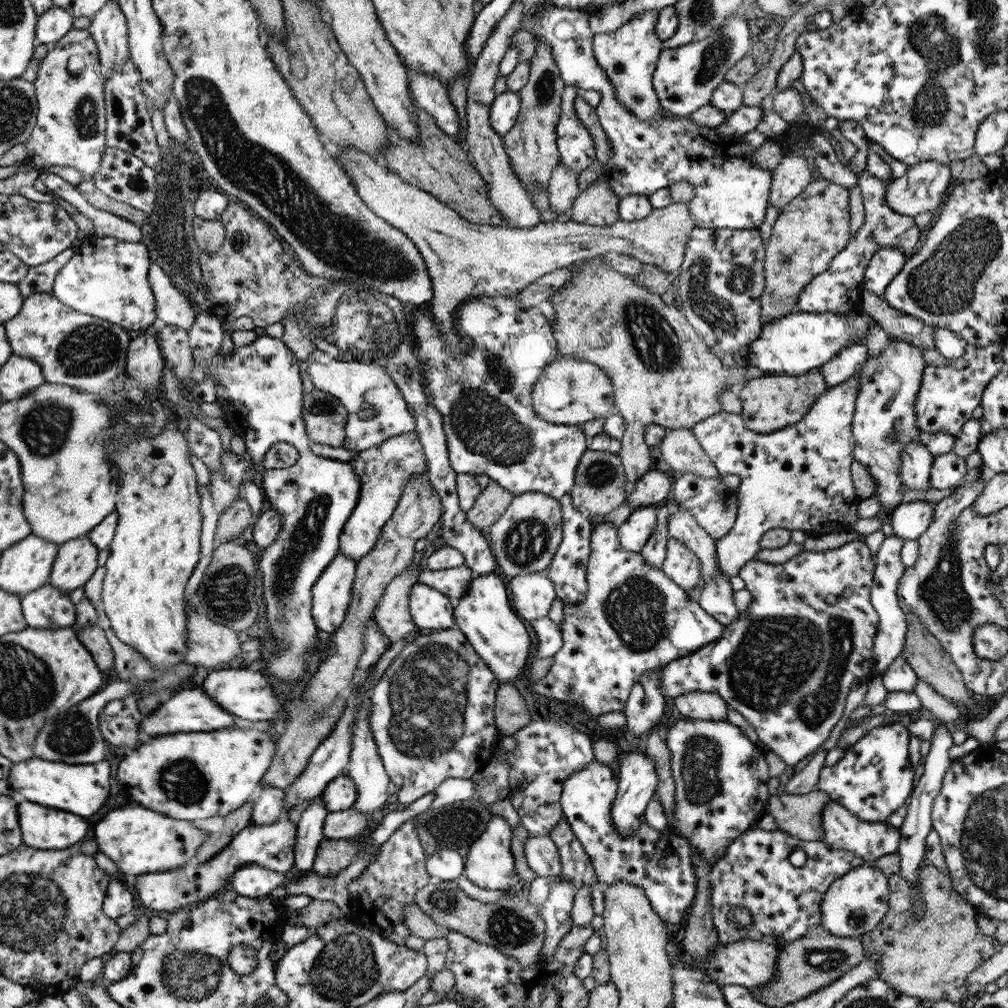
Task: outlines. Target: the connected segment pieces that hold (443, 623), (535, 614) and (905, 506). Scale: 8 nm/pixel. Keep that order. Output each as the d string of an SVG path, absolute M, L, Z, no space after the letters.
M418 583L410 590L410 614L418 629L446 630L456 626L451 598L431 586Z
M528 573L506 580L510 585L512 604L523 620L529 622L547 616L557 597L552 579L540 573Z
M928 501L900 502L889 516L893 534L902 540L918 540L934 516L935 503Z

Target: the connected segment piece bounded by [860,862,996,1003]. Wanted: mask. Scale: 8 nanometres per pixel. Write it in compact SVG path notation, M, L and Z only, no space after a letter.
M925 862L918 873L920 873L918 876L920 884L916 889L920 889L921 897L924 898L925 916L922 919L913 916L913 904L915 904L913 892L916 890L906 882L902 874L892 875L889 877L888 913L875 930L860 938L865 955L873 956L879 962L878 979L884 979L892 988L898 989L901 993L929 1001L944 999L955 1003L963 1002L968 991L967 977L996 953L995 942L990 936L982 934L976 923L978 912L952 888L950 877L946 872Z

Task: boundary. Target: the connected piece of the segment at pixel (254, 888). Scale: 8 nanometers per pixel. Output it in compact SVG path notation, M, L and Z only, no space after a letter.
M256 864L244 865L232 876L230 890L245 898L266 897L274 888L286 884L285 872L278 872Z

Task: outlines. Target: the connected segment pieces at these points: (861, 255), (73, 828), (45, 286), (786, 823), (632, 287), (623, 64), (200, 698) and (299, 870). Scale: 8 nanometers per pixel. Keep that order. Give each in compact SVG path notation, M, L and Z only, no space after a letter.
M864 171L858 177L859 187L862 190L863 204L866 212L866 221L859 230L851 236L848 244L830 262L827 271L812 278L812 282L804 286L796 300L796 310L807 313L824 313L838 311L838 313L852 313L863 309L862 288L864 285L864 271L872 259L874 252L882 247L896 247L902 249L906 259L916 252L916 243L921 238L920 228L916 226L912 217L897 214L888 208L884 201L887 183L882 179Z
M18 799L23 845L36 850L64 850L88 832L87 819L56 807Z
M64 250L51 261L38 266L30 266L26 276L16 284L22 291L24 298L38 293L52 293L53 284L60 269L72 258L73 250Z
M816 788L803 795L779 793L768 797L766 812L774 816L780 831L806 842L820 841L824 837L820 807L830 800L828 793Z
M602 255L576 262L572 278L560 286L548 299L556 315L552 327L557 350L566 358L579 359L599 366L610 377L614 385L614 406L618 415L625 420L625 434L621 438L618 453L625 472L627 494L634 491L636 482L644 477L657 462L655 451L645 447L642 435L651 425L662 426L665 430L678 428L692 429L698 422L722 412L720 394L734 384L746 381L749 362L742 354L742 364L726 368L720 356L716 356L701 336L694 330L683 313L674 305L668 305L662 296L640 288L634 278L611 270L602 262Z
M656 10L636 14L616 31L595 34L593 40L594 58L612 82L618 101L622 101L628 111L632 111L642 121L652 121L668 113L660 106L653 87L653 73L664 48L663 40L656 35L658 18L659 12Z
M194 686L182 688L167 702L160 704L156 714L145 716L144 720L140 722L140 731L148 733L152 737L177 732L210 732L211 730L233 728L234 722L236 722L236 715L228 713L210 695L206 695L202 689Z
M319 797L298 813L298 844L295 845L295 866L290 878L295 880L312 869L316 849L325 838L323 824L328 813L324 801Z

